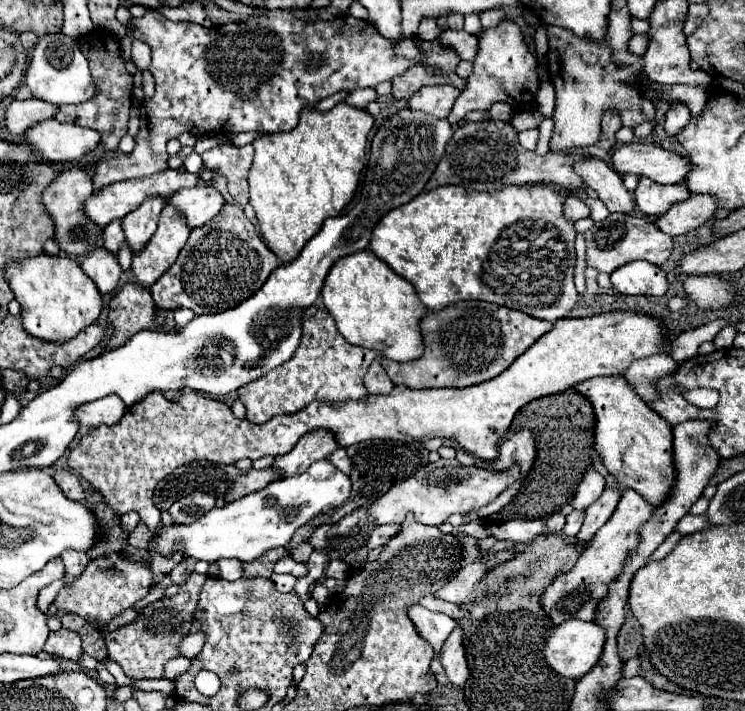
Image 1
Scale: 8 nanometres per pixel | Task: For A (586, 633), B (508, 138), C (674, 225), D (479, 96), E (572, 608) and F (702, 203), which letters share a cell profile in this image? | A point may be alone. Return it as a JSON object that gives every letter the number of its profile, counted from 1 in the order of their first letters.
{"A":1,"B":2,"C":3,"D":4,"E":5,"F":3}

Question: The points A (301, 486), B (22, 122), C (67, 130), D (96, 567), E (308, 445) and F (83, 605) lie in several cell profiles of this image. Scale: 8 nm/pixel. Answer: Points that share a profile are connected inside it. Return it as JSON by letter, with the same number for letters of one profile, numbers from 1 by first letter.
{"A":1,"B":2,"C":3,"D":4,"E":5,"F":4}

